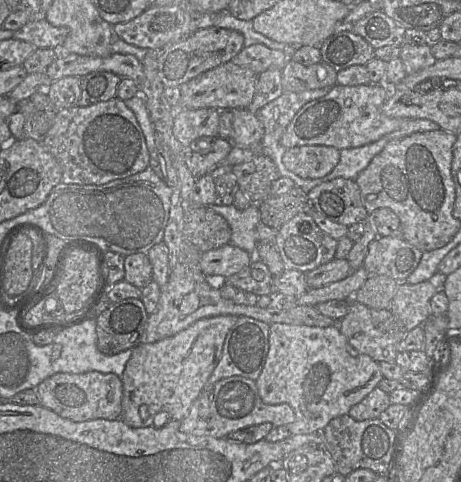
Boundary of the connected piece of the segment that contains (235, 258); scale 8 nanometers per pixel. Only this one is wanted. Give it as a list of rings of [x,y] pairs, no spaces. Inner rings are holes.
[[[228,243],[201,254],[200,269],[205,276],[229,277],[245,269],[252,262],[252,256],[245,250]]]

